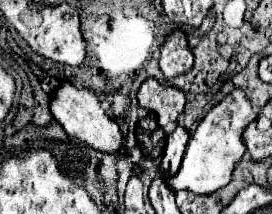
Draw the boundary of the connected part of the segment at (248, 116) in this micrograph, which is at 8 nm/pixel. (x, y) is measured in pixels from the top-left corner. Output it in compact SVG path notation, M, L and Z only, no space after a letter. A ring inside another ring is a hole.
M233 90L225 100L221 100L207 112L207 116L201 120L201 124L189 138L181 168L177 170L177 174L165 176L169 188L189 190L193 194L211 194L227 186L235 164L241 160L241 156L247 150L243 144L243 132L251 122L253 122L253 108L249 100L241 90ZM211 126L215 126L215 132Z

